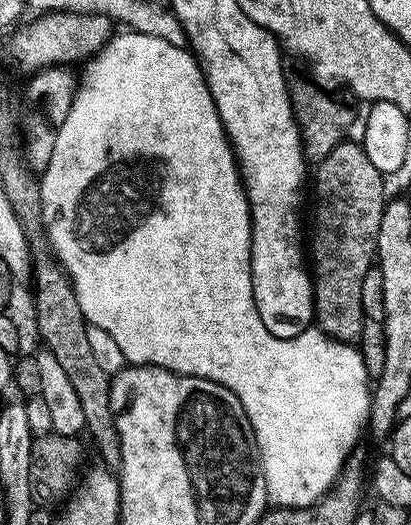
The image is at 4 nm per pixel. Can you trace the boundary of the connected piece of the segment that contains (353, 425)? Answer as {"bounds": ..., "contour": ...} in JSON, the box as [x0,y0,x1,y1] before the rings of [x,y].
{"bounds":[40,29,370,508],"contour":[[[131,29],[125,30],[123,33],[125,35],[117,34],[109,42],[108,46],[87,64],[87,67],[89,66],[88,72],[85,73],[84,79],[82,75],[82,82],[76,88],[76,95],[72,99],[70,109],[66,113],[62,125],[55,128],[54,134],[56,136],[51,140],[54,145],[54,153],[50,157],[50,165],[44,168],[40,179],[40,214],[42,216],[42,227],[50,244],[50,250],[59,259],[60,266],[63,267],[69,279],[71,279],[72,287],[76,290],[76,300],[82,309],[85,320],[93,327],[106,329],[106,333],[110,333],[110,337],[114,337],[118,349],[122,349],[124,358],[129,364],[146,367],[165,367],[167,371],[177,371],[180,375],[202,377],[203,379],[214,381],[226,389],[230,389],[230,393],[234,393],[234,397],[238,397],[238,401],[242,401],[242,409],[246,409],[246,417],[250,417],[252,422],[252,428],[256,434],[258,449],[260,450],[260,463],[264,466],[269,500],[277,508],[309,507],[323,499],[335,487],[336,481],[340,477],[340,471],[344,467],[344,460],[353,451],[357,450],[359,443],[356,442],[360,439],[360,430],[362,432],[365,430],[368,421],[368,404],[370,402],[370,376],[368,370],[359,354],[354,353],[354,347],[351,342],[331,337],[325,338],[320,333],[315,333],[316,335],[305,333],[295,335],[293,339],[279,339],[274,337],[274,333],[270,333],[270,329],[266,329],[266,325],[262,325],[262,317],[258,317],[258,309],[254,305],[254,289],[252,288],[252,218],[248,212],[248,194],[244,192],[244,184],[240,181],[240,169],[236,162],[236,154],[232,152],[232,145],[228,142],[228,134],[224,132],[224,126],[218,117],[218,109],[214,105],[214,97],[210,93],[208,82],[204,80],[204,72],[201,71],[200,64],[191,50],[170,45],[170,41],[166,41],[162,37],[150,37],[146,33],[138,33]]]}

